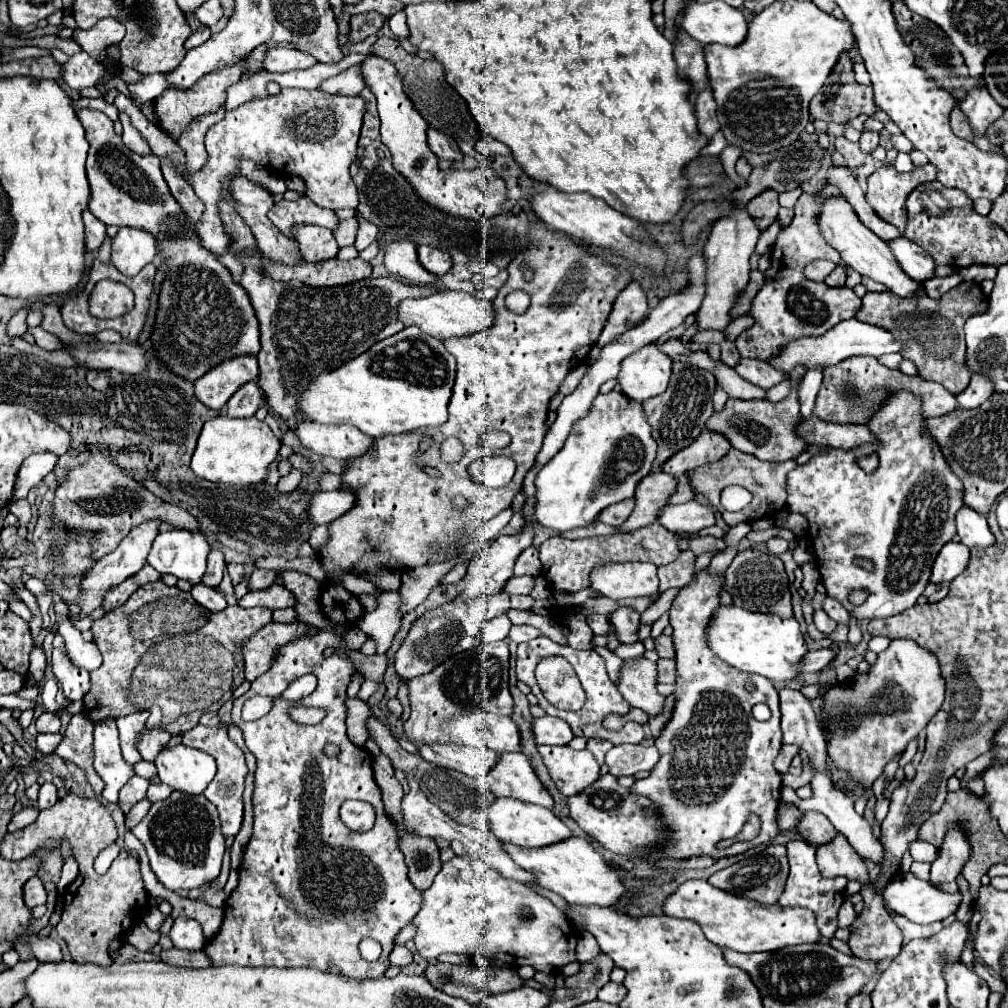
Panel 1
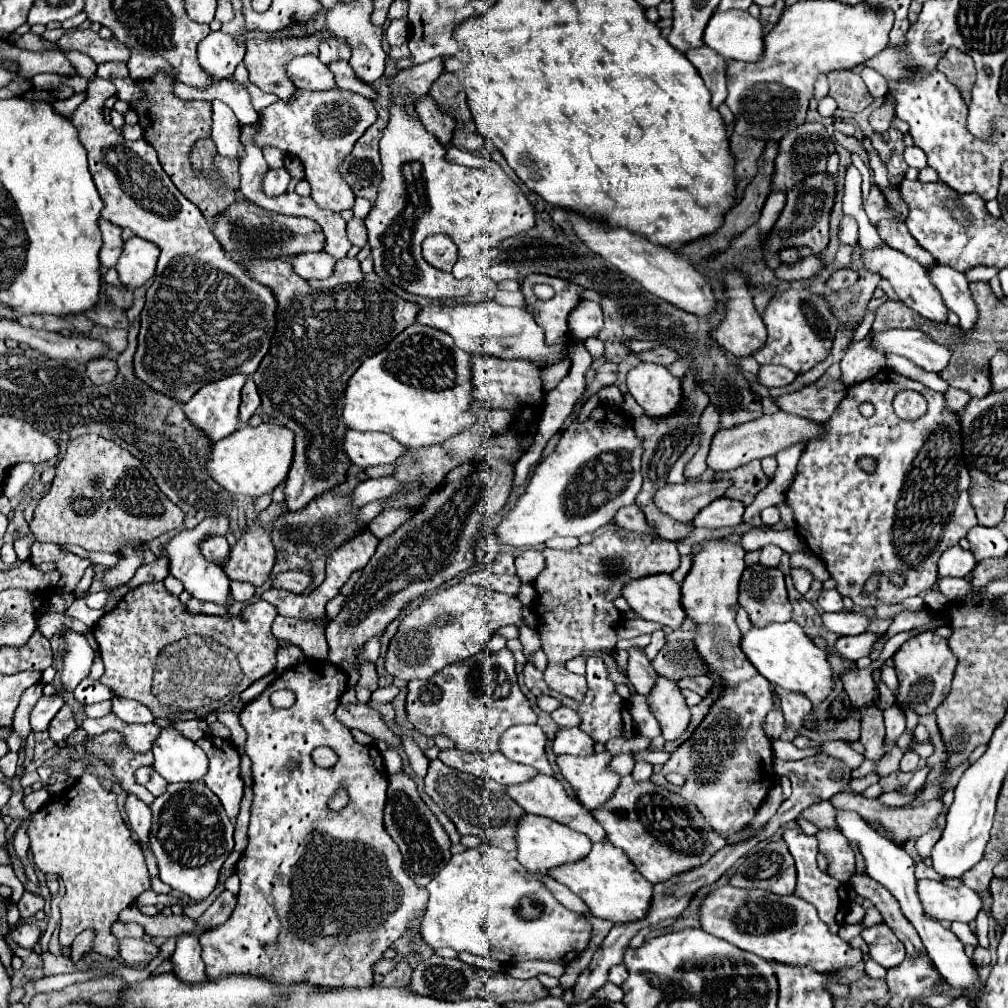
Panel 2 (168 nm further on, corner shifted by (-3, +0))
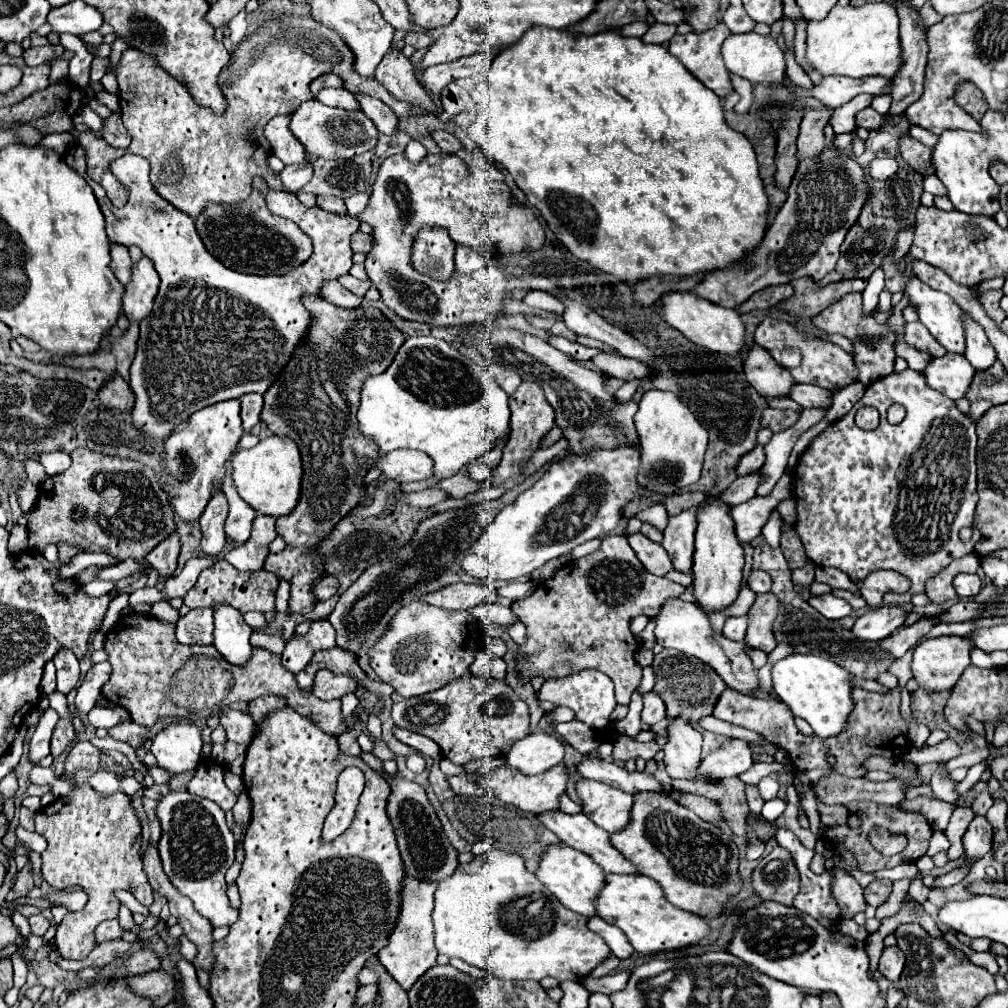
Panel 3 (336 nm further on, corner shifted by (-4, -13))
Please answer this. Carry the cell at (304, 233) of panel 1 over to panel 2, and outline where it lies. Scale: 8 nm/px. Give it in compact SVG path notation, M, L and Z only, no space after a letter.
M240 199L228 205L222 213L212 217L212 231L224 251L230 253L234 261L244 259L284 259L300 253L322 251L324 247L324 233L320 225L306 219L306 217L286 217L274 211L264 211L260 205Z

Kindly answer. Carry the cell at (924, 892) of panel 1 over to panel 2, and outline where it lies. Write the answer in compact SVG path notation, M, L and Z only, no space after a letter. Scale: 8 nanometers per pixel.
M920 879L918 895L924 903L926 915L944 923L952 921L970 923L982 911L982 897L966 885L948 887L940 881Z

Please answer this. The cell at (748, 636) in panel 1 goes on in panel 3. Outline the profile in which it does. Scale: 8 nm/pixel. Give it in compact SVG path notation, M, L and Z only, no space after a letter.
M791 654L773 664L771 676L773 690L781 698L781 702L791 708L793 716L801 716L803 720L807 720L817 736L829 738L837 736L843 730L847 716L853 708L849 686L851 674L845 668L813 654Z

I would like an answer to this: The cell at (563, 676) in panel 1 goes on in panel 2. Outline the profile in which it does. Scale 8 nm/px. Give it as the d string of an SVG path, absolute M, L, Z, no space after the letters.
M604 533L604 535L600 535L600 537L594 537L594 541L588 543L588 545L578 545L576 549L570 549L570 551L544 549L542 555L544 555L544 559L546 559L546 567L542 569L542 573L536 577L536 581L534 581L532 585L534 585L534 589L536 589L536 605L534 605L534 607L536 607L536 613L538 613L538 631L540 631L540 639L542 639L542 649L544 649L546 655L548 655L548 665L543 673L543 677L550 689L576 701L581 701L585 697L587 691L586 678L583 675L574 674L566 670L566 661L568 661L568 659L574 659L574 657L578 657L578 655L582 655L584 651L604 653L604 651L614 649L614 647L616 647L616 641L618 641L618 637L616 637L616 627L618 627L618 623L620 623L620 611L616 609L614 599L622 595L622 587L624 587L626 583L634 581L634 579L640 579L640 577L648 577L648 575L656 575L656 573L672 573L672 571L676 571L678 565L680 565L680 553L678 553L678 549L676 549L676 543L666 541L666 539L656 541L656 539L648 539L648 537L644 537L644 535L632 535L632 533L628 533L628 535L624 535L624 537L620 537L618 533Z

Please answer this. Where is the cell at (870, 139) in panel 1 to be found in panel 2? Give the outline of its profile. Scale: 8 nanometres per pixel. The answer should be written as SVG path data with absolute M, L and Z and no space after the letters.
M888 97L888 101L886 101L884 105L880 105L878 109L872 111L872 115L870 115L870 125L872 125L872 129L874 129L876 133L884 133L884 131L890 127L894 115L896 115L896 113L894 113L894 99Z

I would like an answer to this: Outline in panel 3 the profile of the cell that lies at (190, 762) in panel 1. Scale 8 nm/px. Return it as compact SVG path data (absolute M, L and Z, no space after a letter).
M171 724L153 738L151 752L163 770L179 776L197 768L201 746L203 740L197 726Z

